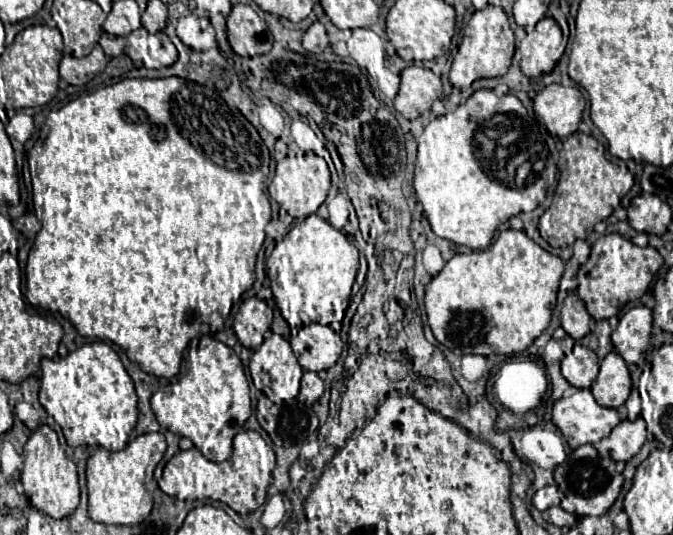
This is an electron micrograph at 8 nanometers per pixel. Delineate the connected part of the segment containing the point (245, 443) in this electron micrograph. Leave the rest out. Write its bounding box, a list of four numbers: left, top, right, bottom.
[158,430,275,514]

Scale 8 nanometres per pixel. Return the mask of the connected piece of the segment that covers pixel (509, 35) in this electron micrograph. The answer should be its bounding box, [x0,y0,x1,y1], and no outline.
[451,6,515,88]

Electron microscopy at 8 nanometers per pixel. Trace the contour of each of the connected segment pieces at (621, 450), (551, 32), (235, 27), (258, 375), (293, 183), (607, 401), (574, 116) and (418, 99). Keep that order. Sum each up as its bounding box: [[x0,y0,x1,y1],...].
[[597,418,647,462],[519,18,565,78],[227,4,273,56],[249,334,303,406],[268,144,331,220],[595,352,631,408],[533,84,583,139],[395,66,443,120]]

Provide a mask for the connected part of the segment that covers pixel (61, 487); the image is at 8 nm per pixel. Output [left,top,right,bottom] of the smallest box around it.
[21,424,79,518]

